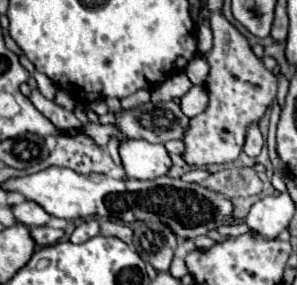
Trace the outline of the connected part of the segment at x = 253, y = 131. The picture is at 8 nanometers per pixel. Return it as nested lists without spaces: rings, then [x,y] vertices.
[[[249,123],[247,127],[247,133],[245,133],[245,145],[243,145],[243,151],[249,155],[249,157],[257,157],[261,153],[265,144],[265,139],[259,129],[257,123]]]

